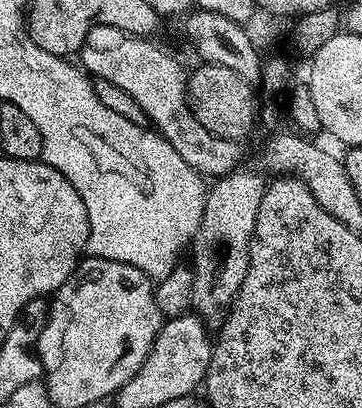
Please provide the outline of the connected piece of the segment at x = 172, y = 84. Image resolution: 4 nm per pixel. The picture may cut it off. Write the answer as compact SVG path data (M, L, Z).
M92 25L77 58L88 75L107 80L133 96L140 104L141 112L145 112L148 123L161 137L169 140L169 144L177 148L181 160L204 179L222 178L232 170L240 169L243 150L239 146L242 145L234 138L213 136L213 132L193 116L191 103L187 101L188 71L183 71L182 64L165 47L151 41L155 40L127 34L121 28Z

